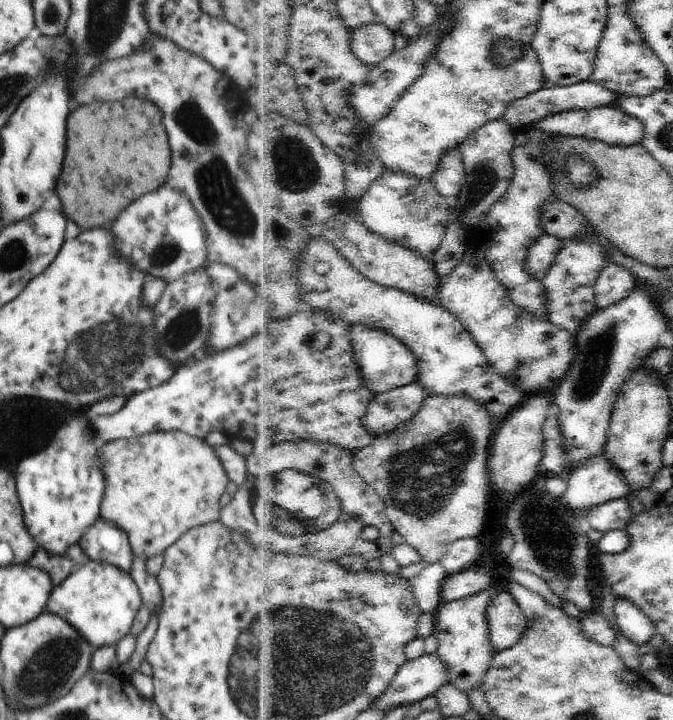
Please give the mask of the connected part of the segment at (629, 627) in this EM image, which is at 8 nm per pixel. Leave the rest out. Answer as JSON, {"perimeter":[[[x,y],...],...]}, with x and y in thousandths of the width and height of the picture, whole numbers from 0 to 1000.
{"perimeter":[[[921,832],[912,842],[921,879],[947,894],[960,896],[975,883],[975,867],[948,839],[935,832]]]}

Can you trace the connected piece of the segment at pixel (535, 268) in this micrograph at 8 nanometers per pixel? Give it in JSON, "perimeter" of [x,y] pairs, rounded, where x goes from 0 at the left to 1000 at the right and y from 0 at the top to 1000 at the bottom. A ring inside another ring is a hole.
{"perimeter":[[[810,324],[798,338],[790,339],[786,354],[790,383],[808,390],[840,344],[840,339],[841,336],[816,324]]]}

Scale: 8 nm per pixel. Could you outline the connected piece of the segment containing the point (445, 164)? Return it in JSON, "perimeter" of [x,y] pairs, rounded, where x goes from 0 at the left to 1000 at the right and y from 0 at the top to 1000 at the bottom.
{"perimeter":[[[667,210],[657,222],[642,253],[661,274],[681,274],[692,257],[695,239],[689,224],[688,210]]]}

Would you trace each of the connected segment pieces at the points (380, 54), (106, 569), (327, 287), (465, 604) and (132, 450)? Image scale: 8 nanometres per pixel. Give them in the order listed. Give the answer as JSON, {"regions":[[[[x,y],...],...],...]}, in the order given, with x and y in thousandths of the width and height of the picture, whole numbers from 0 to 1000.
{"regions":[[[[571,31],[551,32],[525,42],[525,69],[532,82],[553,94],[588,74],[588,50]]],[[[132,779],[80,814],[68,850],[83,851],[98,861],[143,901],[174,894],[190,883],[211,839],[210,824],[192,796],[150,779]]],[[[481,328],[462,329],[459,344],[446,364],[444,383],[447,385],[450,426],[467,429],[470,433],[496,433],[519,447],[525,456],[532,451],[550,451],[559,457],[584,463],[594,468],[626,500],[626,522],[621,531],[630,535],[639,549],[692,549],[713,557],[716,563],[733,575],[736,589],[743,592],[749,583],[761,578],[770,567],[779,561],[779,553],[785,553],[783,543],[768,535],[758,524],[741,518],[733,511],[724,490],[709,478],[706,468],[697,457],[672,435],[660,428],[652,419],[620,411],[618,407],[605,406],[563,394],[544,385],[535,375],[526,371],[505,349]]],[[[728,817],[681,835],[660,838],[648,853],[648,881],[655,890],[651,907],[669,925],[672,949],[697,964],[704,957],[718,956],[722,936],[740,908],[733,897],[727,867],[727,843],[736,828],[734,817]]],[[[233,599],[196,610],[149,617],[150,644],[158,644],[158,679],[147,717],[168,724],[190,744],[199,771],[221,778],[242,769],[264,747],[285,733],[327,721],[334,688],[343,682],[339,661],[318,621],[269,599]]]]}

